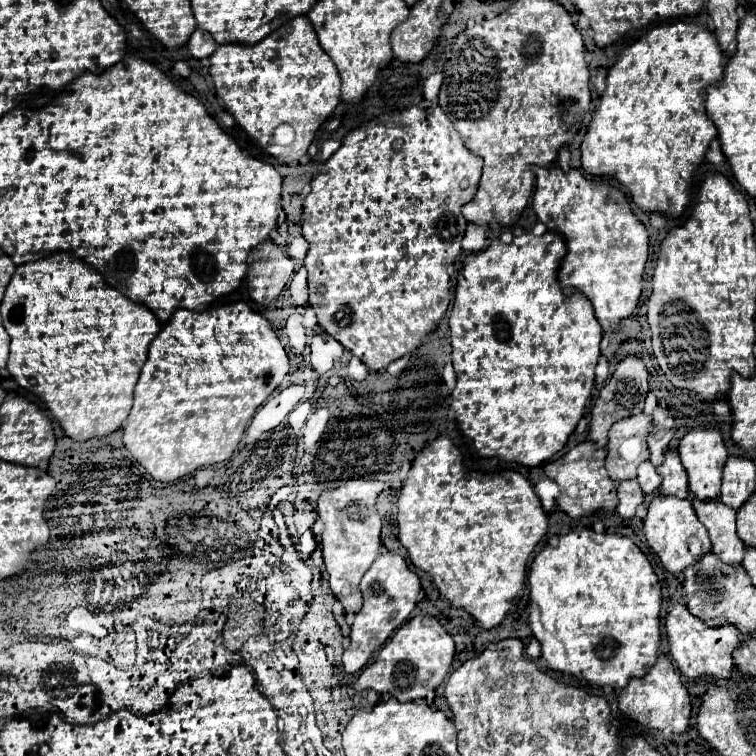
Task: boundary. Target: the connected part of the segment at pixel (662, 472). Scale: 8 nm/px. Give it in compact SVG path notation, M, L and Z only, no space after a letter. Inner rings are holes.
M675 450L665 452L665 462L657 468L657 472L663 478L659 494L677 496L677 498L689 498L687 472L685 472L685 468L681 464L681 458L677 456Z

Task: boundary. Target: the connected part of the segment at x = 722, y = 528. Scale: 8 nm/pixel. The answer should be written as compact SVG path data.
M693 500L693 506L697 518L709 532L713 552L719 556L719 560L731 566L741 564L745 554L745 544L741 542L735 530L735 512L731 512L731 508L721 504L719 500L711 502Z

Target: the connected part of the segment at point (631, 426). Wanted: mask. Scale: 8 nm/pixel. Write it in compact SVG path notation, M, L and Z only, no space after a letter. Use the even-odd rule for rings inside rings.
M637 414L611 426L605 468L613 482L637 478L637 466L649 460L647 436L651 432L651 422L651 416Z

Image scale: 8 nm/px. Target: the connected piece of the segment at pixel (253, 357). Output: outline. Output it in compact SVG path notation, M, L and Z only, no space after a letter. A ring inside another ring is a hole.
M235 302L235 304L227 304L227 306L219 306L219 308L209 308L205 312L189 312L189 310L177 310L169 324L163 326L163 330L157 334L157 338L151 342L149 346L149 358L143 366L143 372L139 376L139 382L135 386L135 394L133 394L133 408L131 408L131 414L129 418L125 420L123 424L123 446L129 450L131 454L131 460L141 464L153 480L159 480L159 482L175 482L199 468L205 468L205 466L211 466L211 464L217 464L217 462L223 462L223 460L229 460L247 428L247 424L251 422L255 410L263 404L263 388L271 388L271 392L283 382L283 378L287 376L289 372L289 362L287 362L287 354L277 338L277 334L273 332L271 324L267 322L267 318L263 318L259 312L251 310L245 302ZM263 356L271 356L271 360L263 364Z

